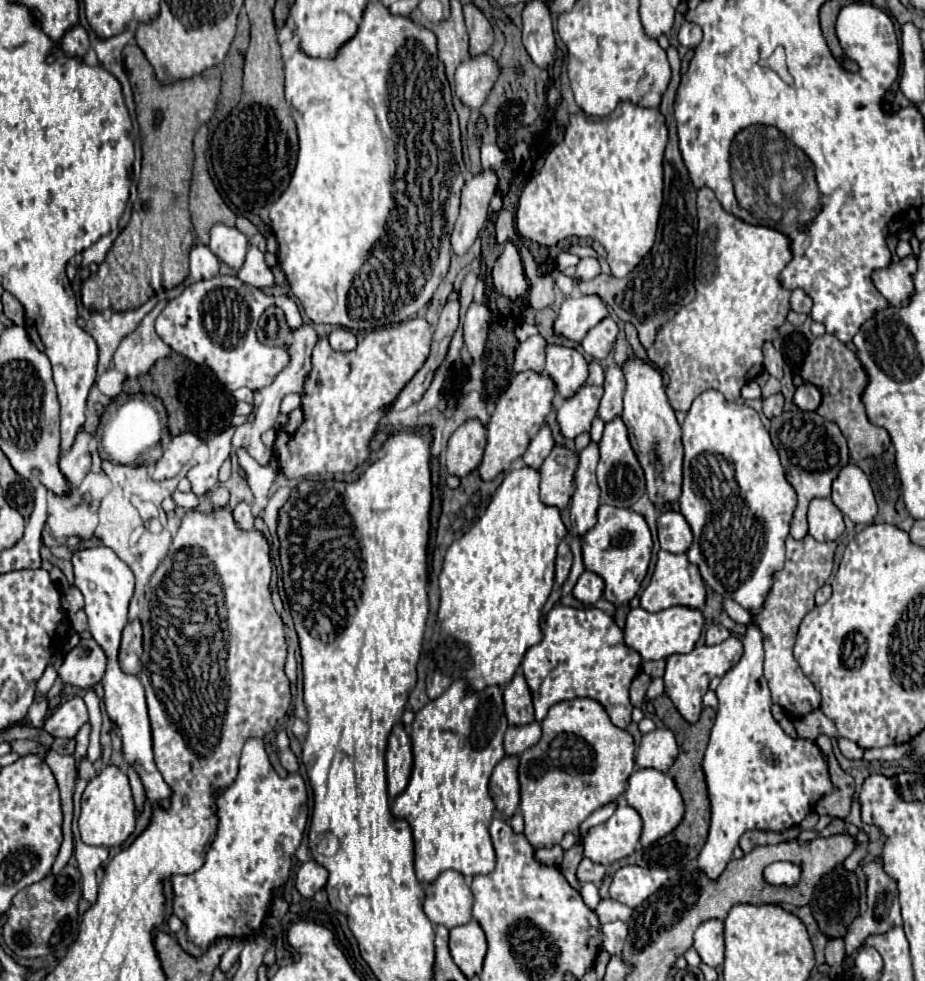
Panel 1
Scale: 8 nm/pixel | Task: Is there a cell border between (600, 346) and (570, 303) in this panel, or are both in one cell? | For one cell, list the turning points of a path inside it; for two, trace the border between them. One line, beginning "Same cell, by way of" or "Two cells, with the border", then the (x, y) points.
Two cells, with the border (581, 342), (595, 325), (598, 325), (605, 317), (609, 316)

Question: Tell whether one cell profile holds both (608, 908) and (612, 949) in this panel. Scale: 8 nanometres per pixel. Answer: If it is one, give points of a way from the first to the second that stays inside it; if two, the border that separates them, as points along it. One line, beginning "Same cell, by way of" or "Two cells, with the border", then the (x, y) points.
Two cells, with the border (602, 926), (606, 925), (607, 923), (612, 923), (616, 920), (621, 920), (627, 923)

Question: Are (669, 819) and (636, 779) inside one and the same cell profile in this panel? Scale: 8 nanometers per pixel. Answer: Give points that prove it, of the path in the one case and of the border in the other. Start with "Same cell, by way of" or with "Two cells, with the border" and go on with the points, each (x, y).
Same cell, by way of (673, 815), (649, 784)

